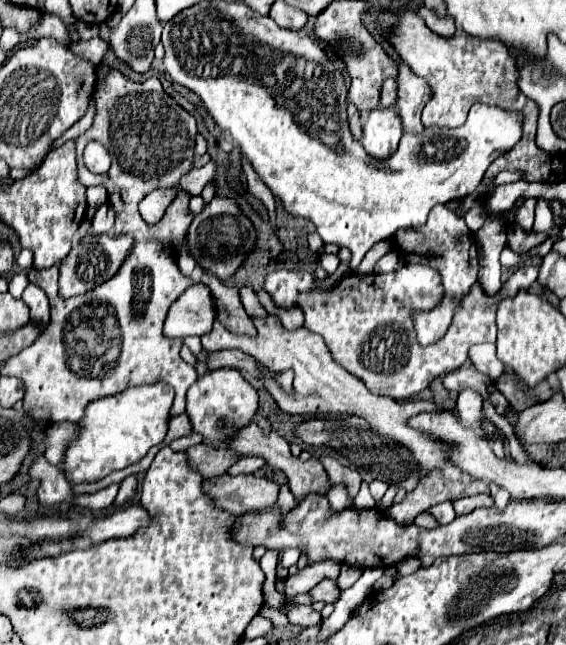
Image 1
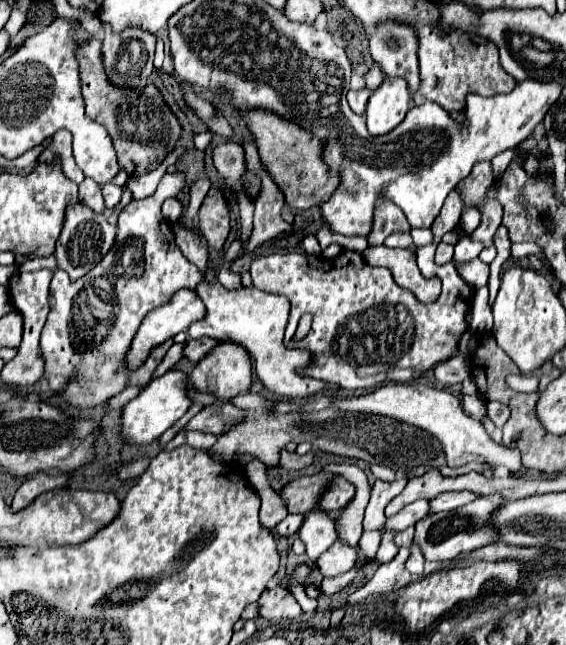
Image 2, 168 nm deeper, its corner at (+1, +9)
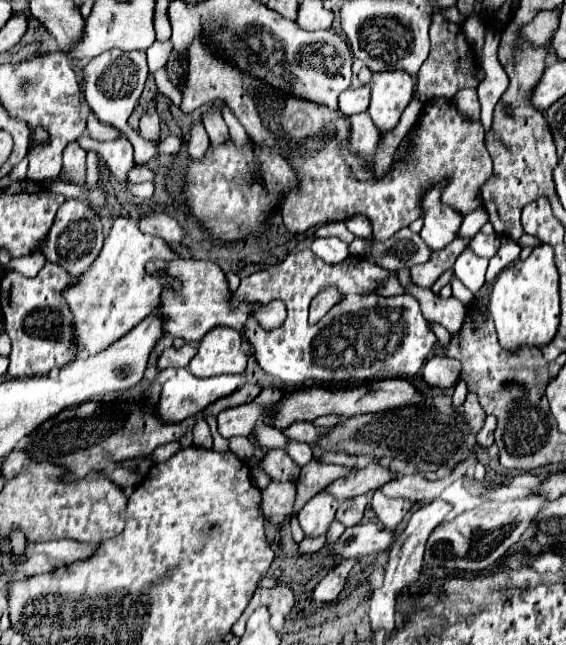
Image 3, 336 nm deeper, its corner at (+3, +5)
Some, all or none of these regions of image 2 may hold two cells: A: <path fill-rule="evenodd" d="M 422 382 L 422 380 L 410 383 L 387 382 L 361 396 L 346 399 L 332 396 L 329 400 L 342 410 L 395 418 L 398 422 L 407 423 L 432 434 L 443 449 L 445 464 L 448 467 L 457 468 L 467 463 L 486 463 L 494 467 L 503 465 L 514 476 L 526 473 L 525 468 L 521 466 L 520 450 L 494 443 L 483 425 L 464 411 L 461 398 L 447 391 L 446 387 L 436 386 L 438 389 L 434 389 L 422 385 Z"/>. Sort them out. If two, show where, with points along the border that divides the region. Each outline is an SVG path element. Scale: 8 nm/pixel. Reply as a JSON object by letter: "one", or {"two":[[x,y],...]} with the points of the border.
{"A":"one"}

